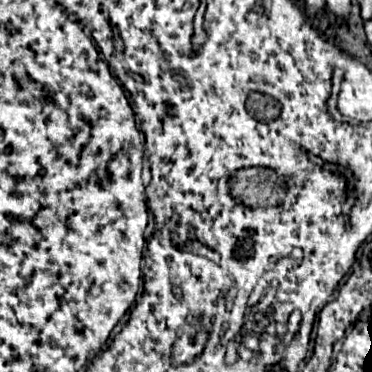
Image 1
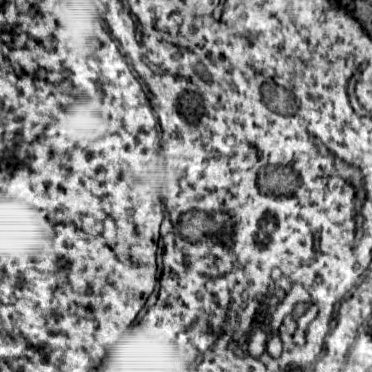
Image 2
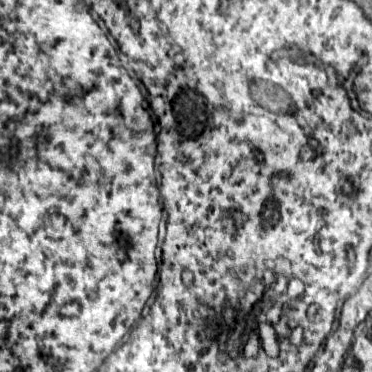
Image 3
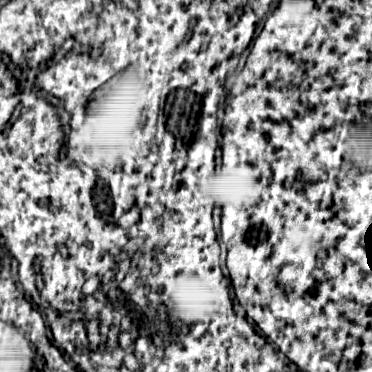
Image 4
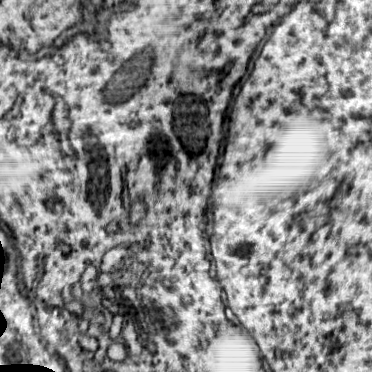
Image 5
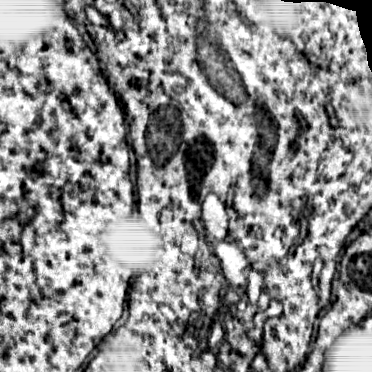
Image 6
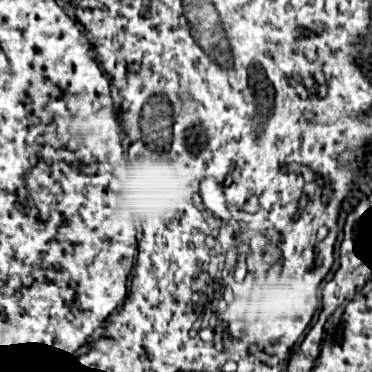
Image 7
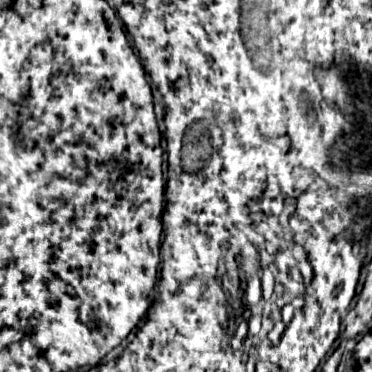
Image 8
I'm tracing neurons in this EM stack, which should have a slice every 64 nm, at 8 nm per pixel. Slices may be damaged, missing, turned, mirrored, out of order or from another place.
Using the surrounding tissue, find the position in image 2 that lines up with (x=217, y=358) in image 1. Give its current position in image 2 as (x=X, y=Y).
(x=233, y=352)

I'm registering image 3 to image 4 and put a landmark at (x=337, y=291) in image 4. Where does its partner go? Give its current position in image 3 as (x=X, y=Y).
(x=46, y=303)

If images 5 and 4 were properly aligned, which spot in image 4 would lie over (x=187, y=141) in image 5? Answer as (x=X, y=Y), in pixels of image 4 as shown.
(x=185, y=138)

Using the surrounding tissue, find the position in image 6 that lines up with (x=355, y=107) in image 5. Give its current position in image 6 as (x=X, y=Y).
(x=13, y=117)

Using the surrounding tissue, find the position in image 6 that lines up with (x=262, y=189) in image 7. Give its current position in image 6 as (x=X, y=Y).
(x=263, y=217)

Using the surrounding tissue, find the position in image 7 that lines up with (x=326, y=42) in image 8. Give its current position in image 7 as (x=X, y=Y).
(x=275, y=19)

